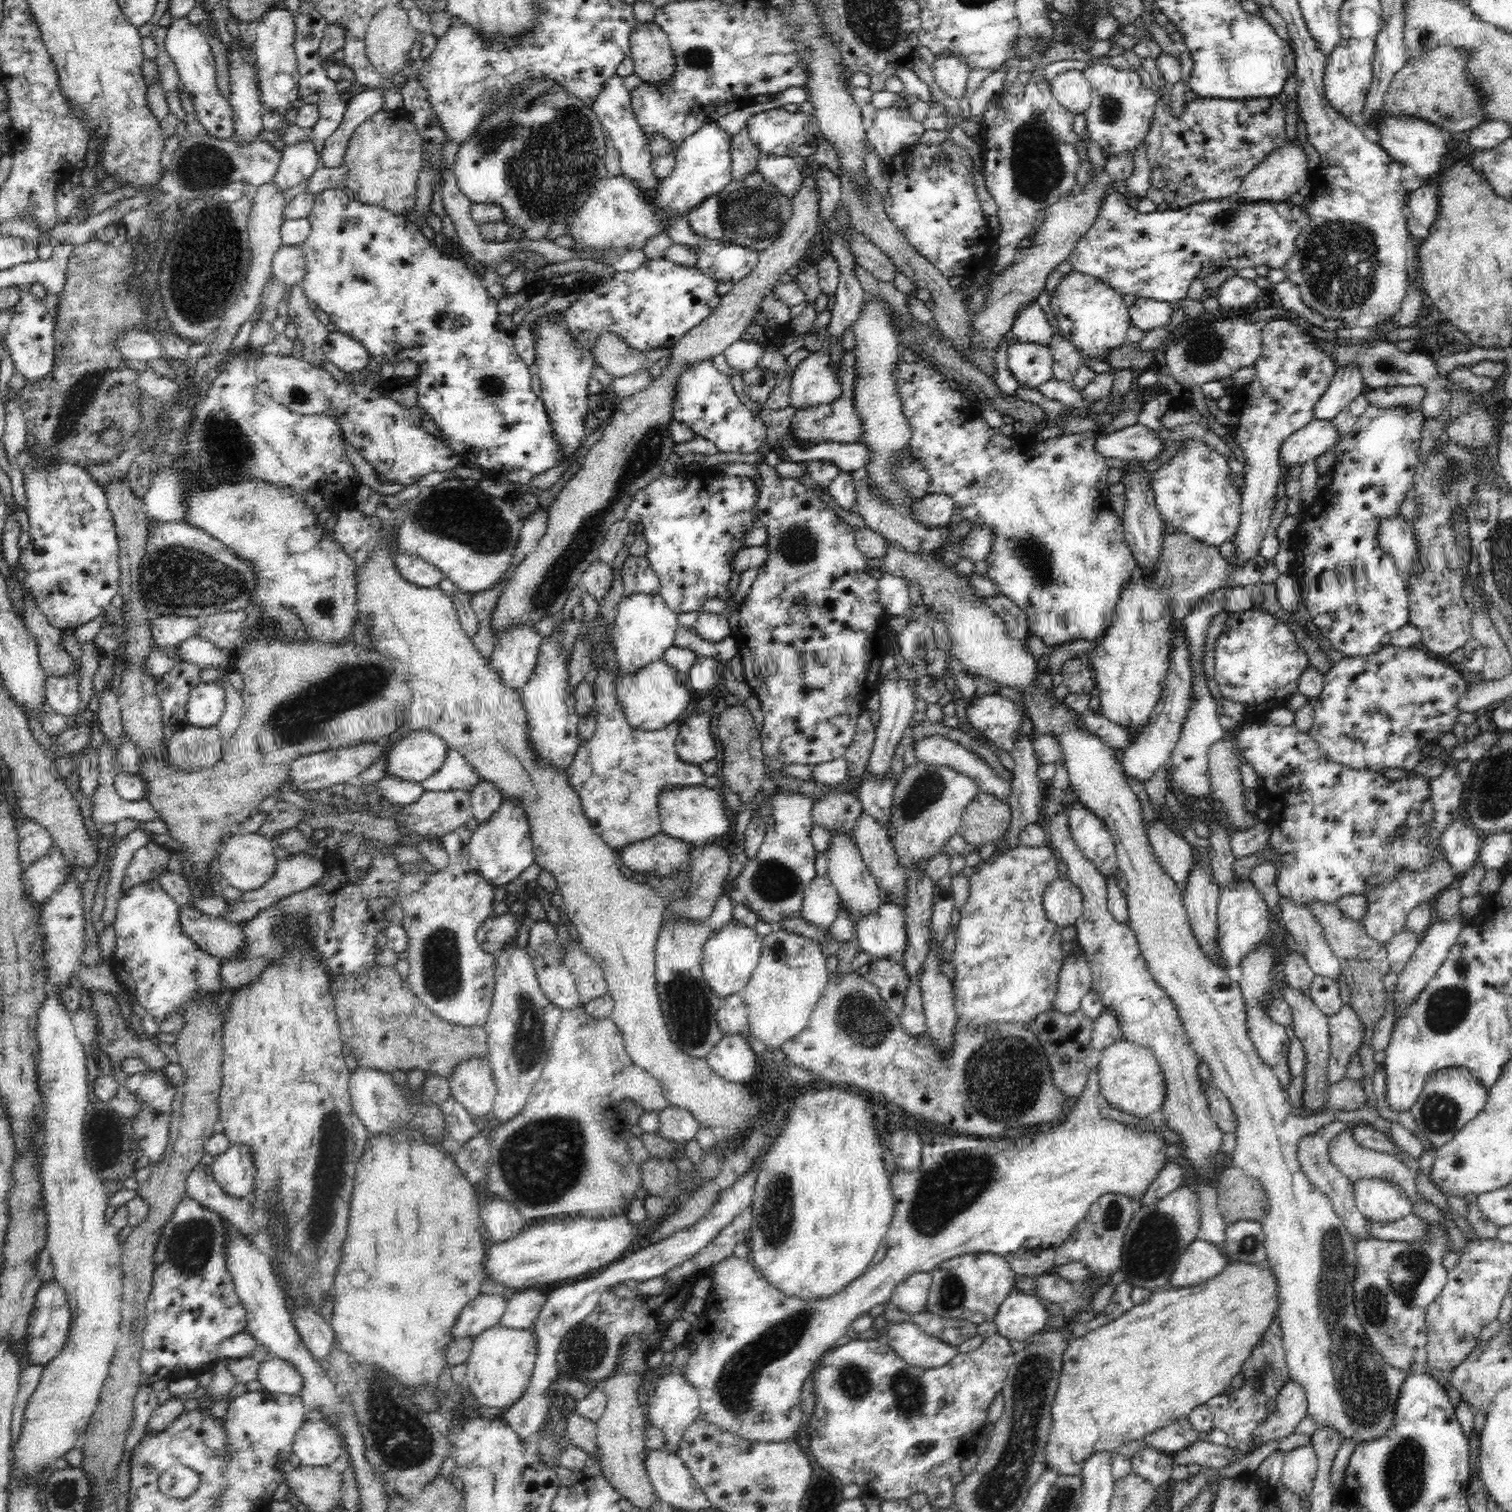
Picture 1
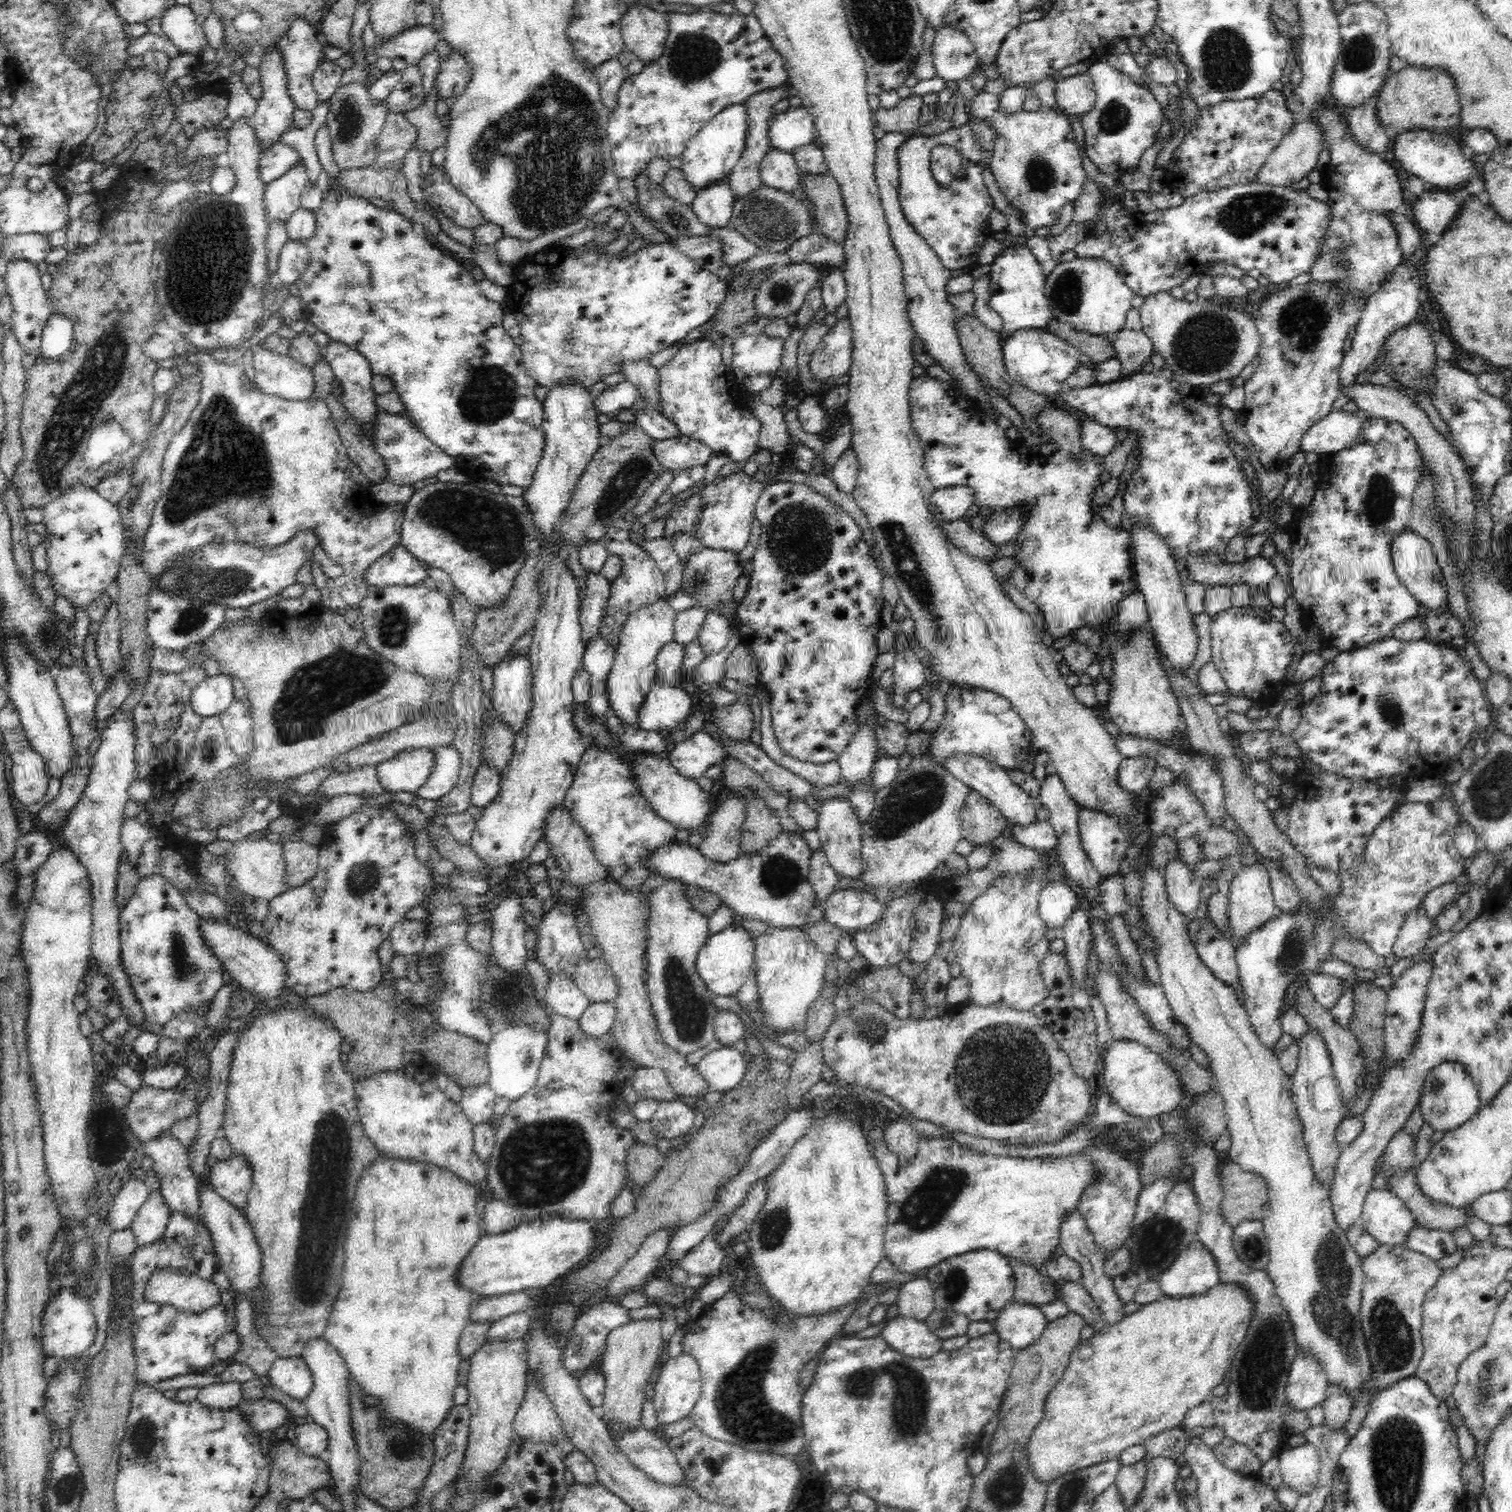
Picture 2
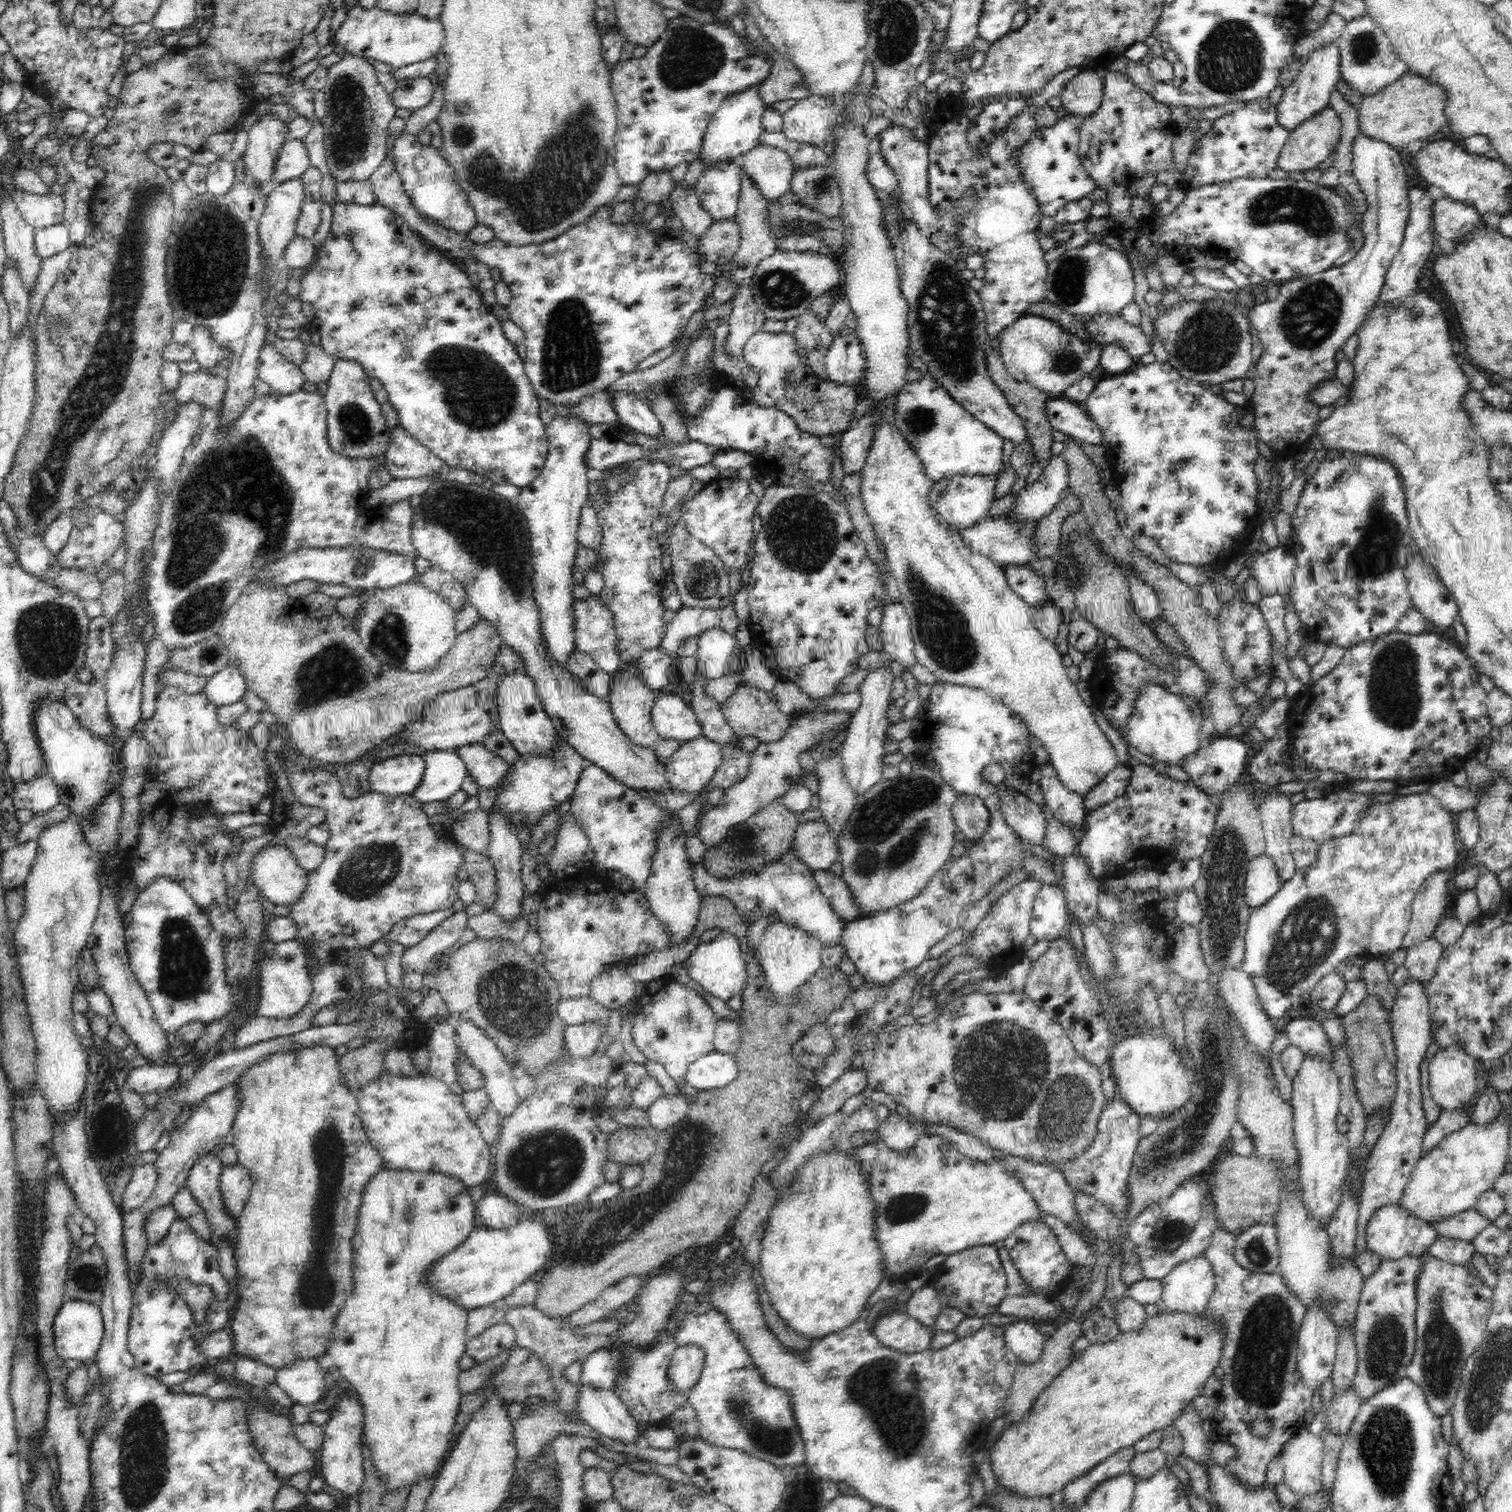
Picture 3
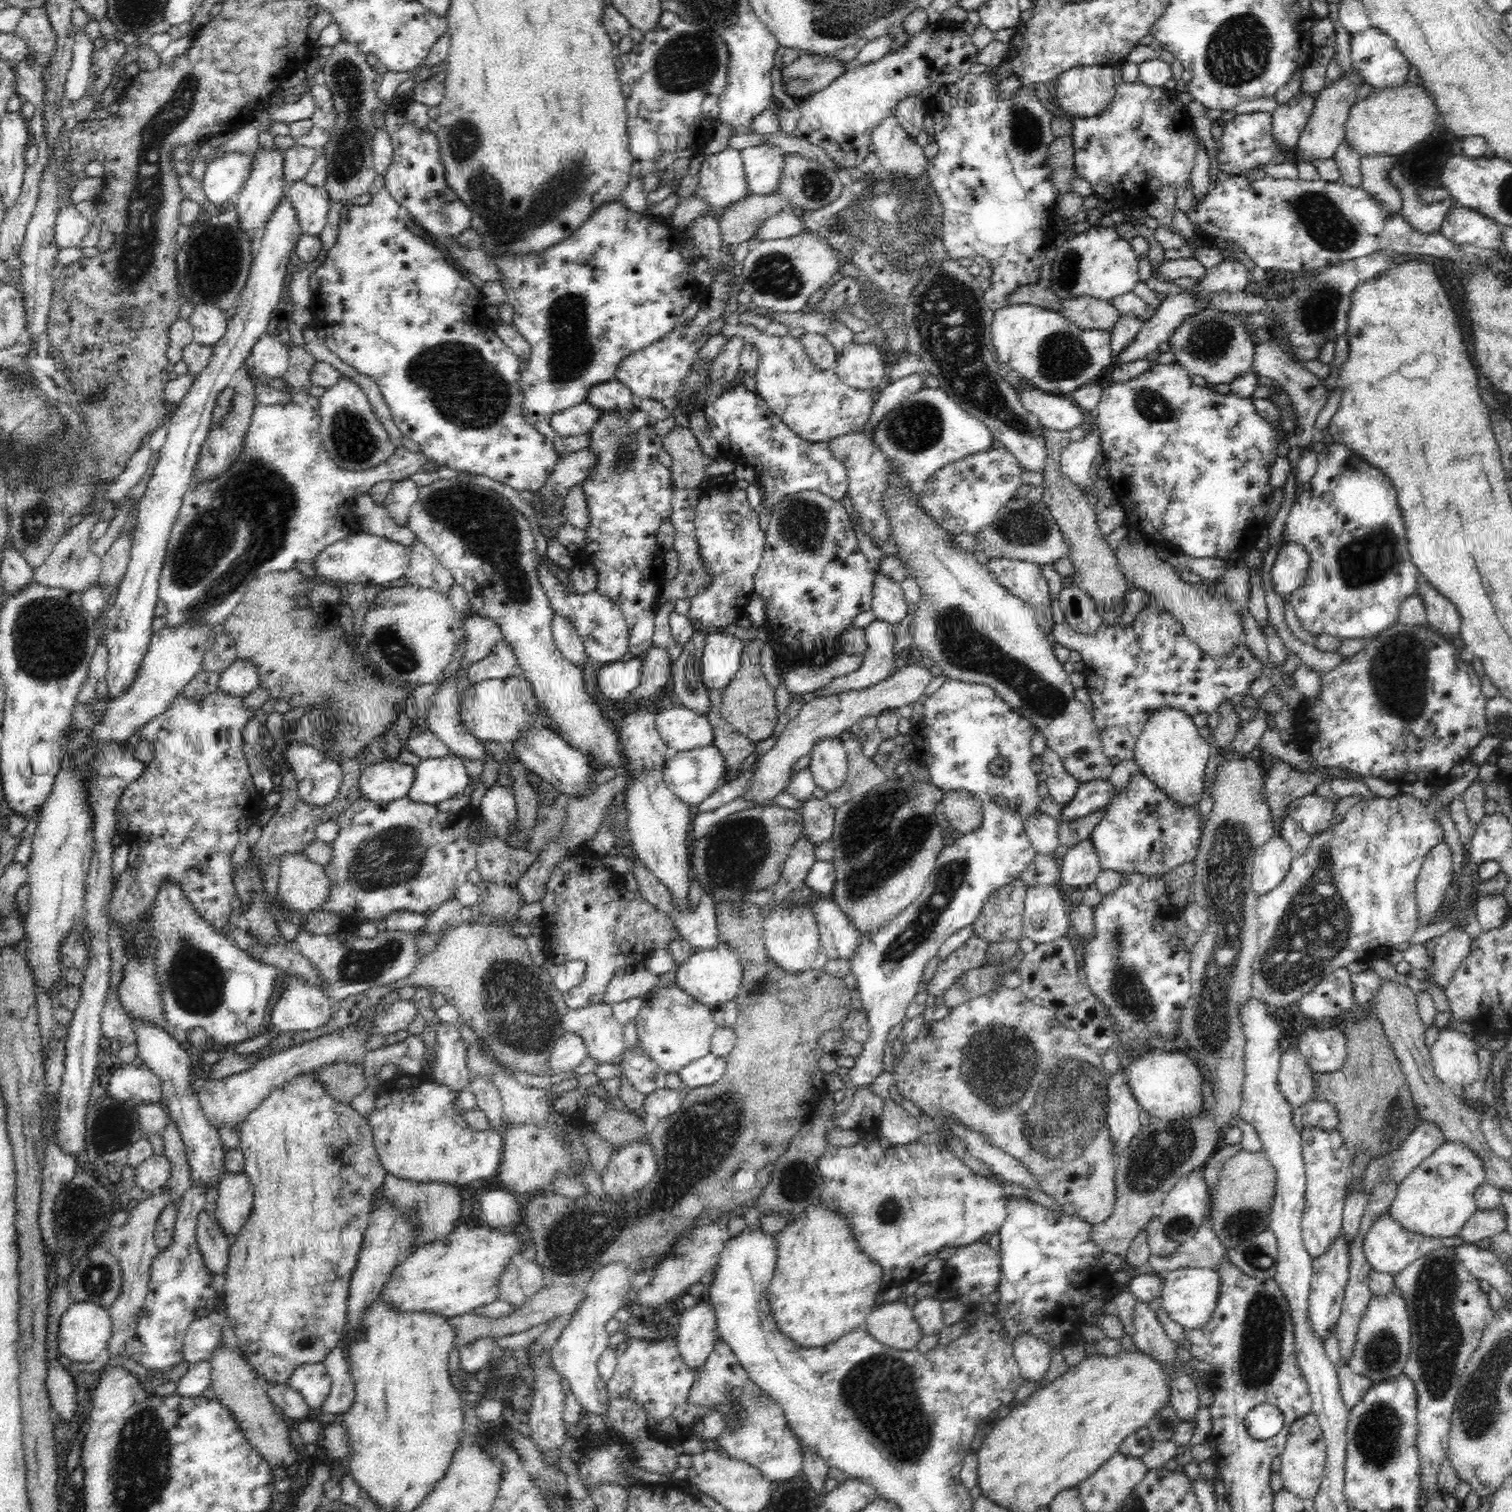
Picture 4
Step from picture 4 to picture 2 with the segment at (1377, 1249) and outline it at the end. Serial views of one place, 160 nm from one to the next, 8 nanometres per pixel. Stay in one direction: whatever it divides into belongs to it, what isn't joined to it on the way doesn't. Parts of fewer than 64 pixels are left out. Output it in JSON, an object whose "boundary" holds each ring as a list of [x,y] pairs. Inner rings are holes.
{"boundary":[[[1373,1187],[1366,1194],[1361,1221],[1379,1245],[1388,1246],[1403,1246],[1410,1230],[1417,1224],[1413,1213],[1390,1189]]]}

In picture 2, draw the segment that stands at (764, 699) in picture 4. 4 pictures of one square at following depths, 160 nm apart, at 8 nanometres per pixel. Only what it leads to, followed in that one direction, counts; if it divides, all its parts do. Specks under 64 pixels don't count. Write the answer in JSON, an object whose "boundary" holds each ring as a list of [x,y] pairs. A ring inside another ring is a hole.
{"boundary":[[[744,698],[727,707],[715,707],[711,715],[722,734],[734,741],[750,741],[754,727],[754,712]]]}

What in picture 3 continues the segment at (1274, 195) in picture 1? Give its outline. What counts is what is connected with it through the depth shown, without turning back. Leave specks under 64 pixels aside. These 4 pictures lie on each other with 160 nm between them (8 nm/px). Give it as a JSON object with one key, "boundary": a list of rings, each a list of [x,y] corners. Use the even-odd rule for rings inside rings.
{"boundary":[[[1329,105],[1317,112],[1309,120],[1306,120],[1299,128],[1292,130],[1289,142],[1284,146],[1281,156],[1278,157],[1276,167],[1280,170],[1292,173],[1294,171],[1306,172],[1317,168],[1320,162],[1335,151],[1341,138],[1341,119],[1338,112]]]}

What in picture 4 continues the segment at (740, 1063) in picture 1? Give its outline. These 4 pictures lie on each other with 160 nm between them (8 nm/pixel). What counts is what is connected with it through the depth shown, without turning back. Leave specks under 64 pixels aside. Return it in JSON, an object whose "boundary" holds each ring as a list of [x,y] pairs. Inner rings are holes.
{"boundary":[[[707,1054],[680,1069],[677,1076],[684,1083],[686,1092],[693,1088],[708,1087],[716,1084],[726,1069],[725,1057]]]}

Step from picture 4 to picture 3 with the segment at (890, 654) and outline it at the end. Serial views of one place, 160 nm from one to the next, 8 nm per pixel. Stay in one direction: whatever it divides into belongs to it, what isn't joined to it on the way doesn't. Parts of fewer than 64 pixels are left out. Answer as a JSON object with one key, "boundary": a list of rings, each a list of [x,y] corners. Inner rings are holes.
{"boundary":[[[889,668],[870,669],[868,676],[864,678],[857,691],[861,694],[861,705],[851,716],[850,725],[847,727],[847,736],[842,743],[840,757],[844,763],[844,775],[848,779],[848,784],[856,793],[856,796],[863,795],[874,784],[883,779],[882,765],[884,743],[887,729],[890,724],[886,717],[886,710],[890,705],[890,691],[894,682],[894,674]]]}

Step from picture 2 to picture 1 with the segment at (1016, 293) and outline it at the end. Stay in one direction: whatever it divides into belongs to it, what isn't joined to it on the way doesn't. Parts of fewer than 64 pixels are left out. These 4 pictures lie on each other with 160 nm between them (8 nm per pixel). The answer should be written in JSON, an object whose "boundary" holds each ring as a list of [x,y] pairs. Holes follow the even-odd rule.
{"boundary":[[[1033,300],[1018,311],[1011,324],[1009,336],[1012,341],[1048,345],[1052,334],[1052,326],[1048,323],[1046,312],[1037,300]]]}

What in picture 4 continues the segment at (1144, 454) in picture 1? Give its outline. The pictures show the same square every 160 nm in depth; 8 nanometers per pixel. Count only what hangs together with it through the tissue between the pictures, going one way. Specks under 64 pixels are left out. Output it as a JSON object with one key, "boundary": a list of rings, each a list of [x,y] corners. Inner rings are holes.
{"boundary":[[[1031,387],[1020,388],[1017,394],[1023,407],[1038,416],[1045,428],[1065,432],[1076,426],[1085,426],[1089,418],[1069,396],[1052,395]]]}

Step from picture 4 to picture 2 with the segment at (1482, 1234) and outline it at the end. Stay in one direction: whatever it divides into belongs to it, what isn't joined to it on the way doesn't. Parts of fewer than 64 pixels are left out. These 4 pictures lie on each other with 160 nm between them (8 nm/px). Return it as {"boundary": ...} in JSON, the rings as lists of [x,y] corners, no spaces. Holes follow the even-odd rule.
{"boundary":[[[1398,1170],[1388,1178],[1388,1188],[1402,1200],[1413,1213],[1417,1224],[1426,1229],[1438,1229],[1454,1232],[1456,1228],[1466,1227],[1469,1210],[1458,1209],[1436,1203],[1422,1194],[1418,1186],[1415,1170]]]}

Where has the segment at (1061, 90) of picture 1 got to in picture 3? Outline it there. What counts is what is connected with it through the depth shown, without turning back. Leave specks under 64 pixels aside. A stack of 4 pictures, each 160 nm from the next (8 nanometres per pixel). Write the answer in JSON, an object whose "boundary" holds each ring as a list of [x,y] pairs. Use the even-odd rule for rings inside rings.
{"boundary":[[[1104,69],[1080,70],[1059,93],[1062,107],[1081,119],[1095,114],[1102,103],[1104,78]]]}

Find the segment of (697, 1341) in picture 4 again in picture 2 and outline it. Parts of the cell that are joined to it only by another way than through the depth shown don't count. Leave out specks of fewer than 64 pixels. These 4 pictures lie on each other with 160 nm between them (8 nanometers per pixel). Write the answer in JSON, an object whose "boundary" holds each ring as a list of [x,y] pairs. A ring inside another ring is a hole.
{"boundary":[[[682,1352],[678,1356],[665,1356],[665,1358],[655,1382],[652,1401],[659,1424],[672,1424],[690,1414],[701,1393],[702,1377],[700,1377],[700,1365],[692,1355]]]}

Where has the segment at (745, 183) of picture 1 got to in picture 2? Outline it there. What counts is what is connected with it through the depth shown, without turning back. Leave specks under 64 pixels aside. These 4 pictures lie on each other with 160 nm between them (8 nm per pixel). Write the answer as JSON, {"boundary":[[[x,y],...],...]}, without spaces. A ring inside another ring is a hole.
{"boundary":[[[762,186],[748,198],[735,198],[730,221],[746,240],[757,245],[761,251],[771,253],[786,252],[796,240],[817,232],[817,227],[812,225],[810,210],[802,200],[793,196],[792,193],[766,186]]]}

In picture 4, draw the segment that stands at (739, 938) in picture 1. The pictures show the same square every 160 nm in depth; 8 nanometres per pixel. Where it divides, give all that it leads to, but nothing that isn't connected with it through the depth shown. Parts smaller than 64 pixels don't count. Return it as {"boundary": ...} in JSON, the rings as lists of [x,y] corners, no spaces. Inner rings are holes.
{"boundary":[[[719,942],[716,948],[706,951],[696,950],[682,967],[676,969],[674,986],[685,990],[696,1002],[705,1004],[711,1009],[735,999],[741,987],[743,966],[737,952],[727,943]]]}

